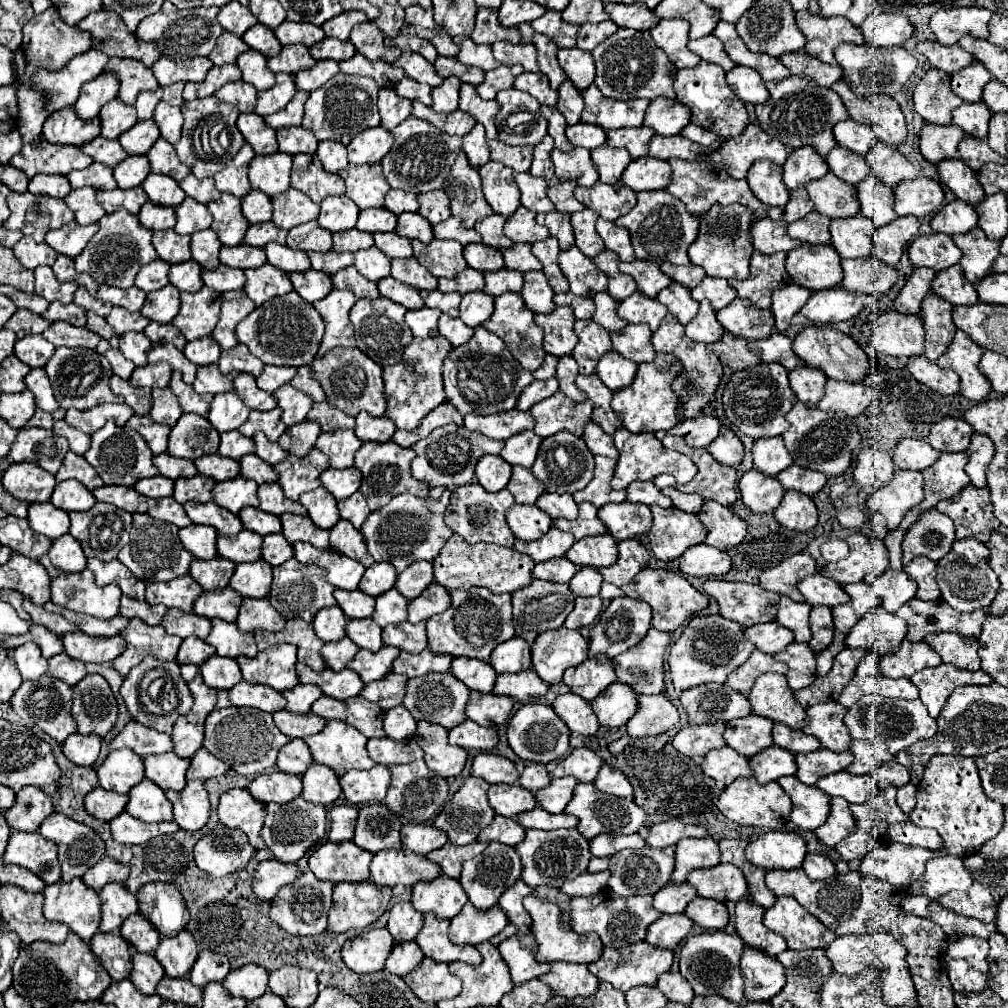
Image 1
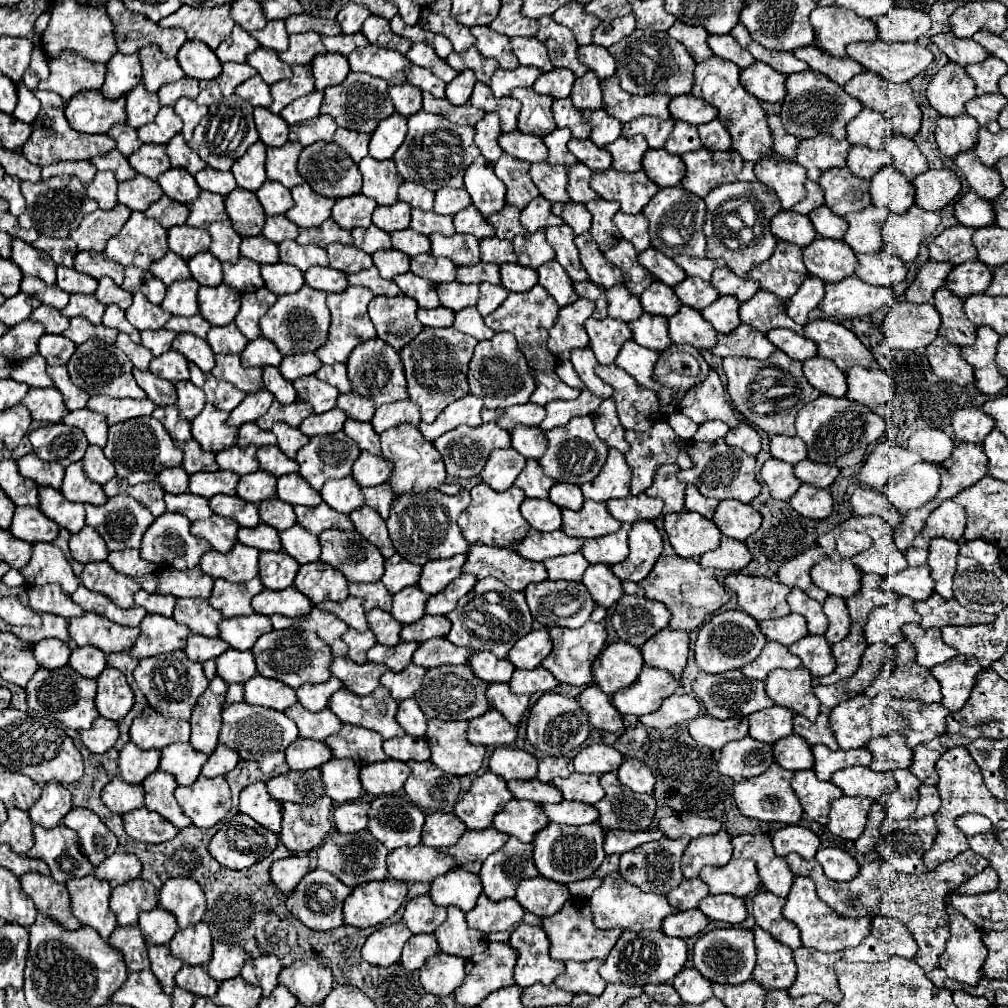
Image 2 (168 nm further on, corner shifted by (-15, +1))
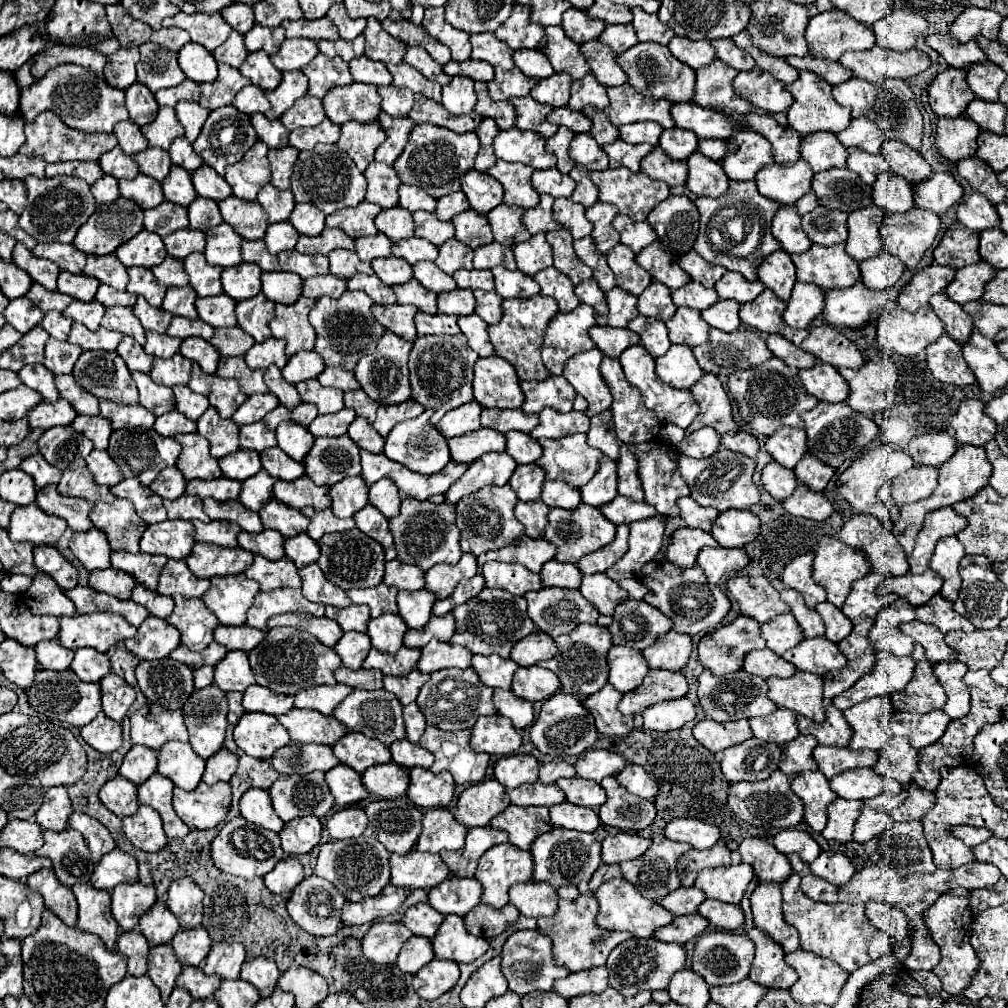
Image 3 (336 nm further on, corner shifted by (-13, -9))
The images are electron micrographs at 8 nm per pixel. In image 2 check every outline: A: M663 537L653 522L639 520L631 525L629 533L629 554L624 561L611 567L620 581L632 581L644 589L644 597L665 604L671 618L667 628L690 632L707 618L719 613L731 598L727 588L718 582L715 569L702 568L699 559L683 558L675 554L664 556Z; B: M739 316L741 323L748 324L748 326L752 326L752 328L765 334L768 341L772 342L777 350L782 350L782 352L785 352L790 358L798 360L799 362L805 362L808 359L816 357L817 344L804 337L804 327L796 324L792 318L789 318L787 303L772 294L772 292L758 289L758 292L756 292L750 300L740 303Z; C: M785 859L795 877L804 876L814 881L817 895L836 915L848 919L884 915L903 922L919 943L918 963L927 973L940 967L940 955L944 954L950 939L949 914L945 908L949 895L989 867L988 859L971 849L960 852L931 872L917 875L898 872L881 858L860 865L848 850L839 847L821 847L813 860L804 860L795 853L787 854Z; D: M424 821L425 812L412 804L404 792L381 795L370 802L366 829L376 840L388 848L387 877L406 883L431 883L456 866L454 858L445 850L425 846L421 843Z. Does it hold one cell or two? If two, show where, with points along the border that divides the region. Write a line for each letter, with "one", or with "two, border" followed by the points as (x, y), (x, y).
A: two, border (661, 554), (655, 560), (650, 571), (637, 583)
B: two, border (765, 334), (770, 329), (783, 327), (803, 335)
C: two, border (815, 858), (823, 873), (835, 881), (847, 881), (853, 878), (857, 874), (860, 865)
D: two, border (420, 843), (414, 846), (396, 847), (389, 851)

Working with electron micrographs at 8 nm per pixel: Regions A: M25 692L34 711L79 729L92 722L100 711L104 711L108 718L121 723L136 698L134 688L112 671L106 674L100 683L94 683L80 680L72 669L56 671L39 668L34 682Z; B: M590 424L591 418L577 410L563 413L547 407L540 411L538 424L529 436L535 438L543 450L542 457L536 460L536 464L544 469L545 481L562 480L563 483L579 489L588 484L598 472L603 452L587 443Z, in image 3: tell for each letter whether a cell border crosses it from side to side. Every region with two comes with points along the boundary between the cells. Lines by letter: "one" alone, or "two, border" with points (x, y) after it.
A: two, border (99, 683), (100, 706), (102, 710)
B: two, border (586, 433), (579, 432), (556, 438), (541, 437), (537, 440)

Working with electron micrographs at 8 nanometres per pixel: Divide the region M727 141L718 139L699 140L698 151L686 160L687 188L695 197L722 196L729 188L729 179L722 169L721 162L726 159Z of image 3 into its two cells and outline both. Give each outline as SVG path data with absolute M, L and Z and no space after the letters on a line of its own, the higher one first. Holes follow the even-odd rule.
M718 139L699 140L698 151L707 159L723 162L727 155L727 141Z
M700 151L694 152L686 160L688 179L687 188L695 197L708 196L716 198L722 196L729 188L729 179L722 169L721 163L707 159Z

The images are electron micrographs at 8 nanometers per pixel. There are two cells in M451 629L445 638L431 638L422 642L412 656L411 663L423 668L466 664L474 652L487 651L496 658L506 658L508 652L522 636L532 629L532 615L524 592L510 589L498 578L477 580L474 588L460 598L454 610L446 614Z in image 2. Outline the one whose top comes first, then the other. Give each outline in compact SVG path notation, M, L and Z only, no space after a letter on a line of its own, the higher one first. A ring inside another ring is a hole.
M493 577L477 580L474 588L460 598L456 608L448 612L446 618L451 623L450 632L445 636L449 642L469 648L472 653L492 652L500 659L506 658L514 644L533 630L533 618L524 592L512 590Z
M431 638L422 642L412 656L411 663L423 668L466 664L472 656L469 648L455 646L447 638Z

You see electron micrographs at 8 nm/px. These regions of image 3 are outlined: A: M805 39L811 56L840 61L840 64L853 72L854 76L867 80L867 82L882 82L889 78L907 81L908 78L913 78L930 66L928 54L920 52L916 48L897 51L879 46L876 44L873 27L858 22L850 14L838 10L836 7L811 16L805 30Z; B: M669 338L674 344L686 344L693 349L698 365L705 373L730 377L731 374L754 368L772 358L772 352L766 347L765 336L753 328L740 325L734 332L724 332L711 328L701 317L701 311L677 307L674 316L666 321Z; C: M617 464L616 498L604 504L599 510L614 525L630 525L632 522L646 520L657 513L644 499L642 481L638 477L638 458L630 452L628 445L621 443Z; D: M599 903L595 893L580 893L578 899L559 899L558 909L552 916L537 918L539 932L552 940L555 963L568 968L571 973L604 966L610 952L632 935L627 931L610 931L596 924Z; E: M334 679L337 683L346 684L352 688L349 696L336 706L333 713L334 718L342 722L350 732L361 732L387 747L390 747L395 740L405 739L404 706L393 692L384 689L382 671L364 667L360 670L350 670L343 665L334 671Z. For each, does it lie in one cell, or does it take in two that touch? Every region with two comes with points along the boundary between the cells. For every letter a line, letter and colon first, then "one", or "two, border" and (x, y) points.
A: two, border (875, 45), (862, 50), (847, 50), (839, 60)
B: two, border (710, 327), (707, 339), (693, 349)
C: two, border (618, 495), (630, 498), (642, 501)
D: one
E: two, border (352, 689), (368, 689), (383, 689)

